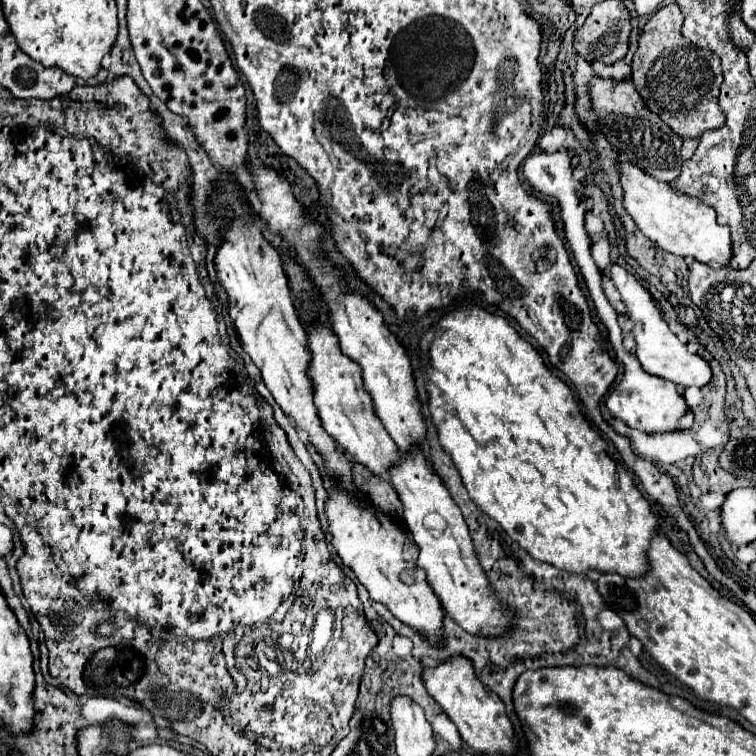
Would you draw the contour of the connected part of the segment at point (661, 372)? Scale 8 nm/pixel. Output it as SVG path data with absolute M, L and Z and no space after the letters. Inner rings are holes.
M613 264L611 280L613 280L615 288L619 290L625 306L629 308L629 318L635 322L635 342L637 342L635 354L637 354L641 368L653 376L671 380L685 388L689 388L689 386L703 388L705 384L709 384L709 380L711 380L709 364L699 354L689 354L687 346L683 342L679 342L679 338L669 330L667 322L663 320L661 310L653 304L649 290L643 284L639 284L639 280L633 274L629 274L625 268L621 268L619 264Z

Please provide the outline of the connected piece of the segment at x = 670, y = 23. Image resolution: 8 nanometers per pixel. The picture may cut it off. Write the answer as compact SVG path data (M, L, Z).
M677 4L659 8L643 28L639 48L633 56L633 84L643 102L681 138L697 138L705 130L721 128L725 114L719 108L719 88L723 82L719 56L701 50L681 36L683 14Z

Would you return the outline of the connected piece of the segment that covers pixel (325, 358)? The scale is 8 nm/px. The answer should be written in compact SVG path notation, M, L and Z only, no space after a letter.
M315 326L311 330L309 350L311 350L309 376L313 378L315 404L323 428L335 438L335 442L343 448L345 454L353 456L355 462L365 466L373 476L385 478L385 474L399 464L401 452L391 440L389 432L385 432L381 420L373 410L373 400L363 386L361 368L341 352L337 336L327 326L325 328Z

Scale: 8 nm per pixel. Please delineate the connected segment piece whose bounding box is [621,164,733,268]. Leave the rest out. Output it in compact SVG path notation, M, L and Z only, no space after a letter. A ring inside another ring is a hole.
M621 164L621 184L629 216L655 246L681 258L693 258L701 264L715 262L723 268L729 266L729 260L733 256L729 228L717 224L711 206L673 190L667 182L657 182L647 172L629 164Z

